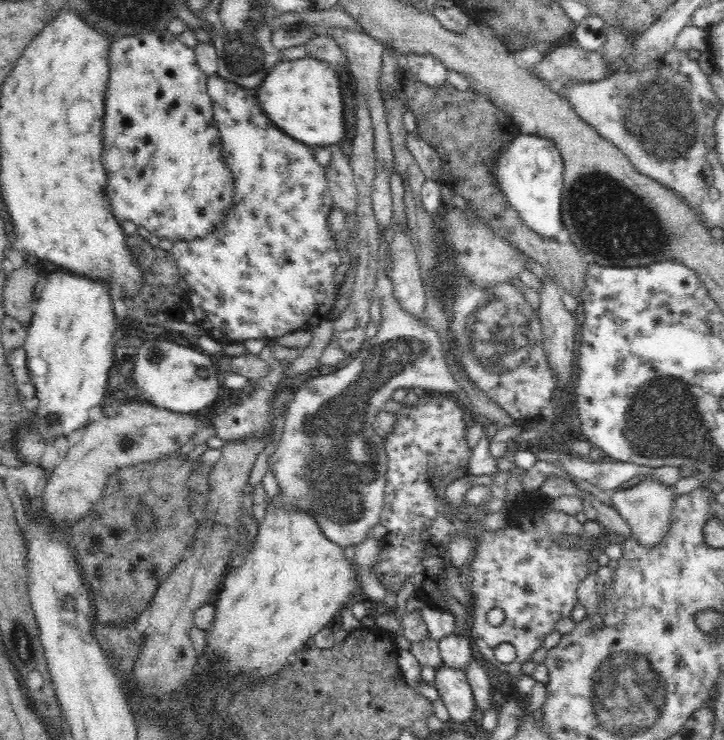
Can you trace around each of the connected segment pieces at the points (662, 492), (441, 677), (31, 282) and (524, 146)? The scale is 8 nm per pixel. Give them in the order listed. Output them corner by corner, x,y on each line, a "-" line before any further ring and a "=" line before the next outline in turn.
646,475
644,480
637,485
631,486
621,492
614,491
610,494
613,507
620,516
628,523
633,538
642,546
652,548
662,542
662,538
668,534
671,523
671,514
675,494
673,486
664,485
652,475
=
442,663
435,672
435,687
449,712
452,722
472,722
477,718
473,690
462,669
=
24,263
7,275
3,288
3,306
6,316
16,318
26,329
29,328
34,310
34,286
40,285
42,276
36,266
=
520,133
504,148
494,166
492,173
504,191
508,202
518,211
523,223
540,238
563,239
566,237
561,221
561,198
563,193
564,165
562,155
555,142
548,137
537,134

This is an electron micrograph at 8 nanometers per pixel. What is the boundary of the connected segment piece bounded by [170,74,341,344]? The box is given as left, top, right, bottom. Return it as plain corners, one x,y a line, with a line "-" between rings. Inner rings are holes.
216,74
208,77
207,91
212,101
214,122
216,127
218,127
220,140
222,141
222,155
224,155
224,161
226,161
230,173
234,175
234,198
232,198
230,210
226,212
224,220
218,222
216,228
208,236
194,238
194,240
173,241
173,246
170,250
177,263
181,278
186,280
189,286
189,290
185,292
185,299
196,316
195,324
203,333
208,333
208,336
220,341
222,344
243,343
250,339
270,340
293,332
311,330
318,326
318,323
332,316
332,309
337,300
340,285
334,281
334,272
341,265
340,251
337,248
335,236
333,236
333,232
331,232
327,223
329,212
335,204
329,191
326,167
317,161
313,149
308,149
307,145
302,141
286,136
282,130
272,126
268,116
260,110
252,90
234,82
228,82

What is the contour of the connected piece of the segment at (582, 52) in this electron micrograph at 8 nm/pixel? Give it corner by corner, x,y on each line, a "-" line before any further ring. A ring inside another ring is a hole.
580,46
558,47
550,54
544,54
542,60
532,71
545,80
549,88
556,91
560,91
564,86
576,81
599,81
612,73
612,69
602,59
600,50
588,51

